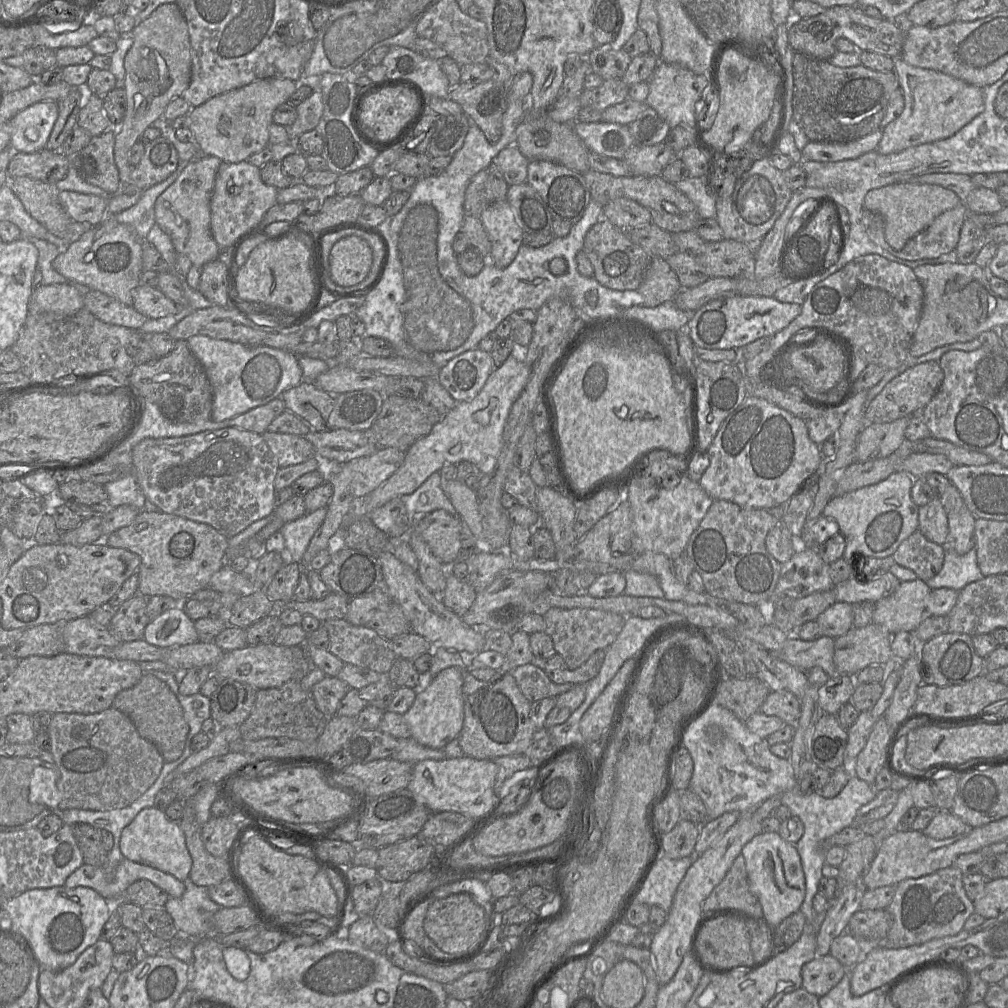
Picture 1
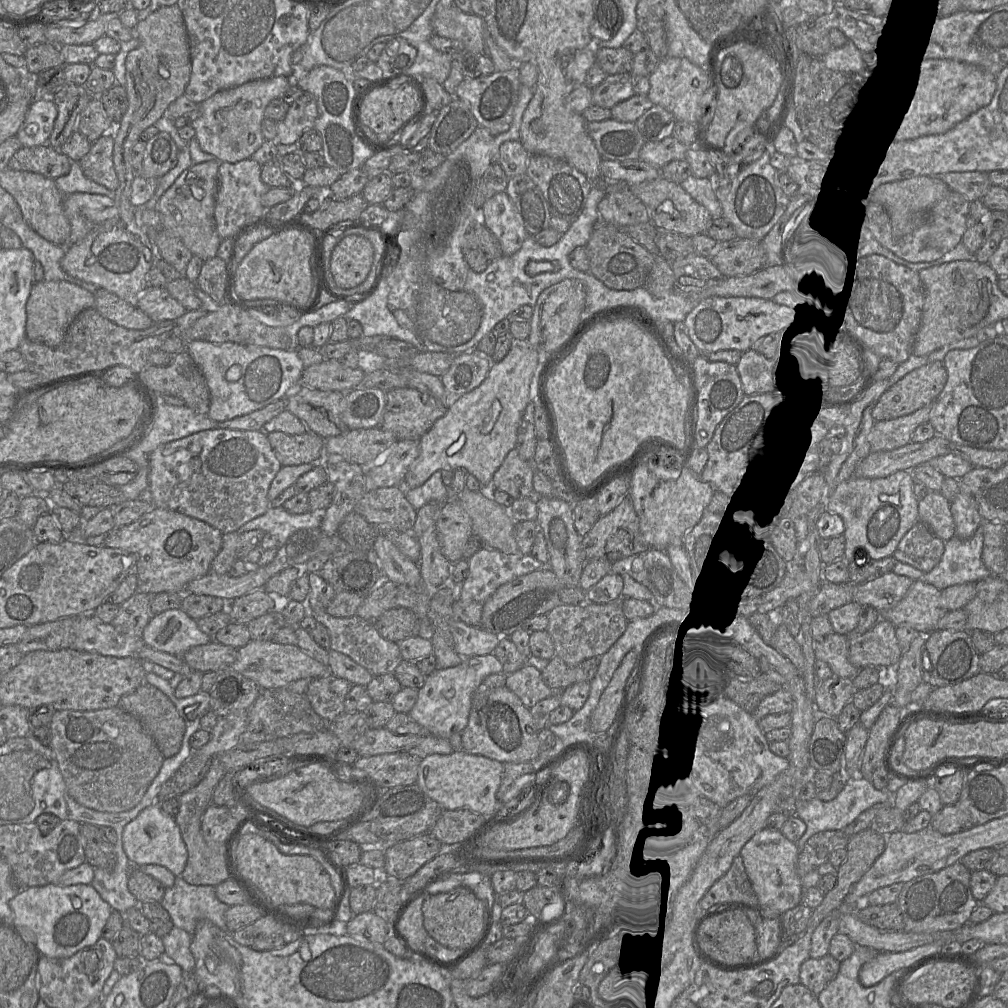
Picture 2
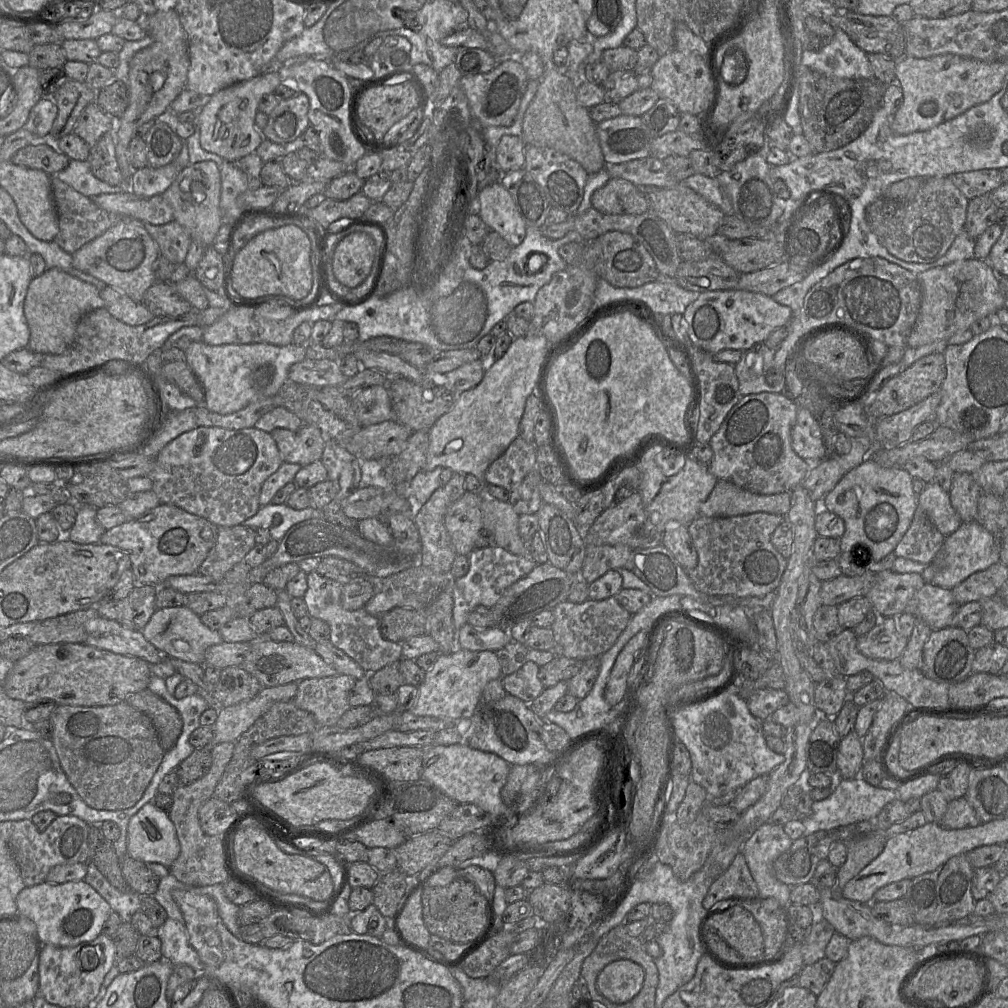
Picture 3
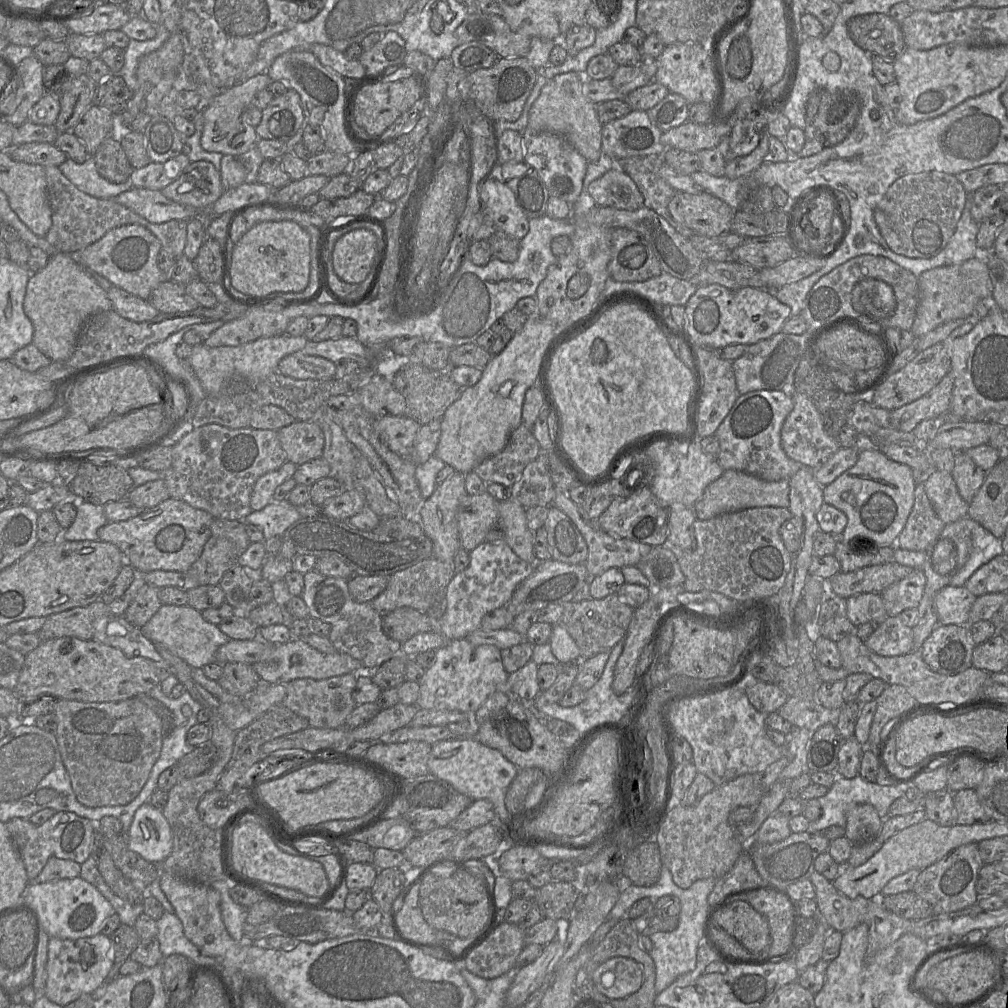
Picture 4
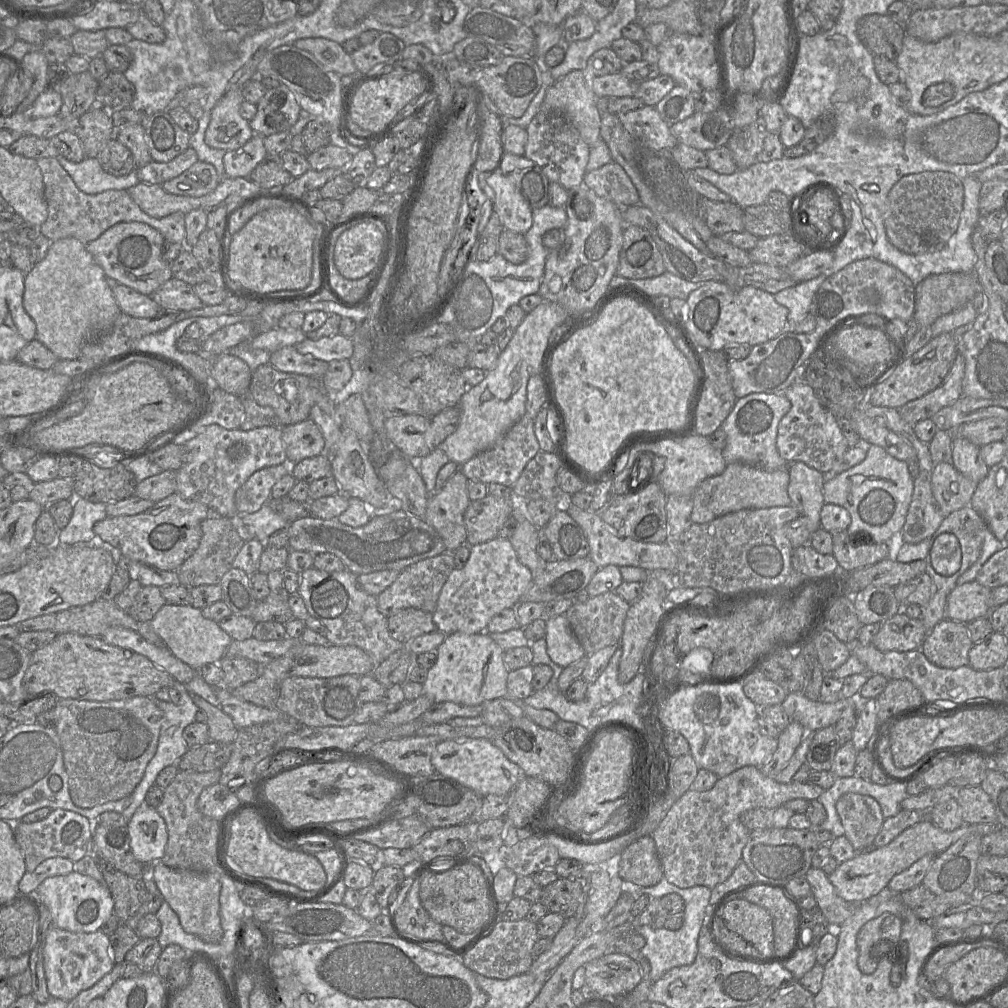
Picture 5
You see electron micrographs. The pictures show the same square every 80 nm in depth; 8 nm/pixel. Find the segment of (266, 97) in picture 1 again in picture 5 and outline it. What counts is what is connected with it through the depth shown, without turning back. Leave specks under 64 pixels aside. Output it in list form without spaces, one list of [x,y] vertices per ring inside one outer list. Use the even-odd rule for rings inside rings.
[[[242,87],[231,88],[216,103],[211,111],[205,132],[205,143],[217,149],[236,150],[254,135],[249,121],[240,114],[244,101]]]

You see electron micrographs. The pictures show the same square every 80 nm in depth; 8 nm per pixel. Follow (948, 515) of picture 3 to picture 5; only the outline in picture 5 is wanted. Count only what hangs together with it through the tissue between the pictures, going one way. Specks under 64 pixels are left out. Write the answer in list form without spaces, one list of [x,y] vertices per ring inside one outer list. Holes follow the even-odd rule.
[[[940,462],[934,466],[931,489],[944,517],[970,505],[977,485],[952,463]]]

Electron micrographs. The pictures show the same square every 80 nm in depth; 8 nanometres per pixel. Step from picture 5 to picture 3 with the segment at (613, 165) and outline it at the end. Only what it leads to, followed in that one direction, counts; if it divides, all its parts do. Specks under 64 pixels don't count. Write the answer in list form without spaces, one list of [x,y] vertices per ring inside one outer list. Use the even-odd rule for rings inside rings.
[[[610,178],[591,198],[592,207],[605,214],[640,215],[649,210],[644,190],[630,181]]]

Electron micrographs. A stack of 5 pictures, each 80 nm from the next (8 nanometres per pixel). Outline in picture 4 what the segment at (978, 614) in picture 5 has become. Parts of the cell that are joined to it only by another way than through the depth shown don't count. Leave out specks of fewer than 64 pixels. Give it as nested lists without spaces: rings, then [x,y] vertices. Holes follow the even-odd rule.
[[[946,586],[935,596],[938,623],[968,625],[969,613],[977,597],[965,586]]]

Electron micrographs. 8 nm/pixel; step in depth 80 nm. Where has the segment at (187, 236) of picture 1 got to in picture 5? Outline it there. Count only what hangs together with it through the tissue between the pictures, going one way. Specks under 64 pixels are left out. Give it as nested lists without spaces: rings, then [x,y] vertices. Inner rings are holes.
[[[198,160],[179,176],[164,182],[164,191],[191,197],[200,197],[212,192],[220,179],[215,167],[207,162]]]

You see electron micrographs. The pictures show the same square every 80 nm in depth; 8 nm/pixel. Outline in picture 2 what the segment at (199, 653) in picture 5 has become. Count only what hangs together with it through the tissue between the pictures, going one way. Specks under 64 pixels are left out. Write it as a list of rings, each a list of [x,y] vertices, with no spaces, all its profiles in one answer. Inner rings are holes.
[[[179,607],[154,615],[145,627],[142,639],[146,646],[182,656],[194,646],[211,642],[213,637],[204,633],[197,620]]]

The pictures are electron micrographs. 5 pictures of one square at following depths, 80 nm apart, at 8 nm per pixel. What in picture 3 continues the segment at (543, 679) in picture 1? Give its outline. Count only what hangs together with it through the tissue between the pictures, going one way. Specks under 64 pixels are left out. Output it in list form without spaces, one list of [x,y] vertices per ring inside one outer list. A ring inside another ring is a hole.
[[[526,661],[516,672],[502,676],[502,684],[506,693],[516,696],[526,703],[532,702],[545,689],[538,673],[539,666],[532,661]]]

